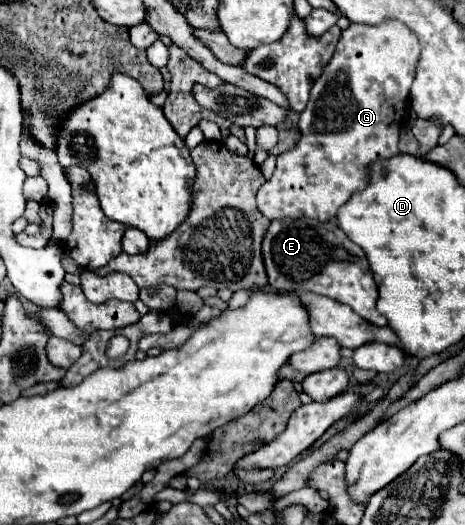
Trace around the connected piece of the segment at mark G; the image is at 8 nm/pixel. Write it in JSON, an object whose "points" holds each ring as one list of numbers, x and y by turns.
{"points":[[382,20,376,26,350,24,342,30,334,56,324,66,324,72,310,90,306,110,300,114,300,142,278,156,274,176,258,190,258,208,266,218,316,218,326,222,336,216,336,210,348,202,354,192,360,192,370,182,370,166,376,160,388,160,398,150,398,136,406,118,410,86,416,78,420,60,420,44,416,34,400,20]]}

